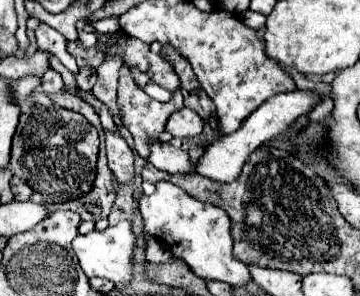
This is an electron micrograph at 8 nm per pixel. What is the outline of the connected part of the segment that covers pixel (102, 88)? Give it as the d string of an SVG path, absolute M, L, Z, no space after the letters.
M105 60L97 68L97 82L93 86L93 94L109 106L109 110L120 116L117 106L117 70L119 70L119 60Z

